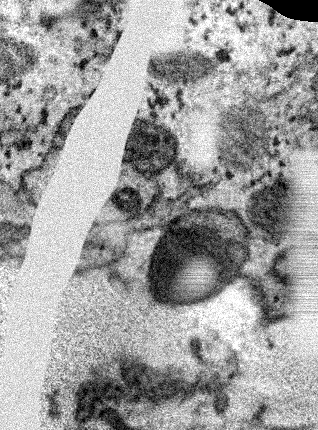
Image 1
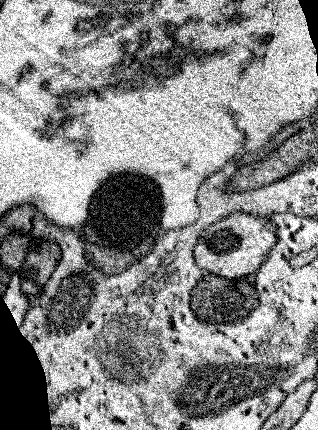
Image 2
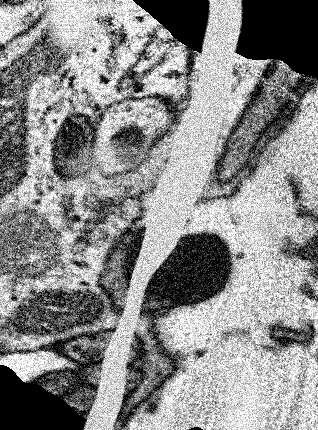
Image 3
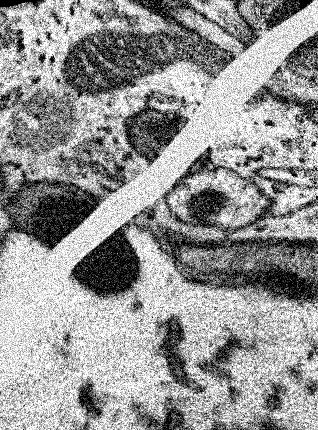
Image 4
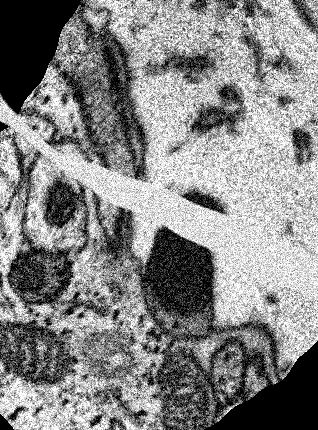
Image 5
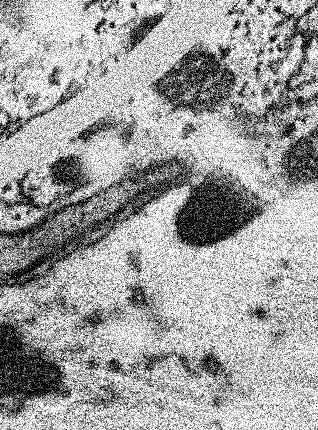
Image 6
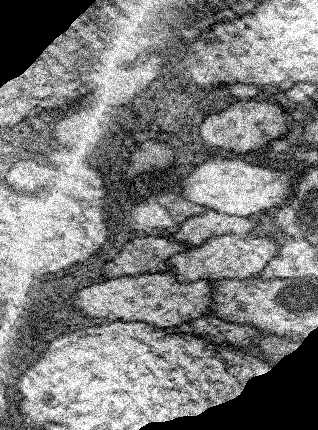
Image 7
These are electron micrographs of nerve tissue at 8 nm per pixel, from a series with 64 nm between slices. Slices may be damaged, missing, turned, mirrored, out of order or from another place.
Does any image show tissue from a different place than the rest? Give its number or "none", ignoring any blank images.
7

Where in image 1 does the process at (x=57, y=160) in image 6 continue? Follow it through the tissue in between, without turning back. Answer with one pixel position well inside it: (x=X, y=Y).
(x=125, y=193)

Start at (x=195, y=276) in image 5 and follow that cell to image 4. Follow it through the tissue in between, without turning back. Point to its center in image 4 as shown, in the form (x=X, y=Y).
(x=67, y=219)

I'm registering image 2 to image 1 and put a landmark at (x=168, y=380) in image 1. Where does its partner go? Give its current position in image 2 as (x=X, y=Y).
(x=108, y=88)

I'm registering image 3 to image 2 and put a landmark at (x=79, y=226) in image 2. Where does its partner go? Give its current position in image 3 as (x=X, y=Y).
(x=172, y=309)

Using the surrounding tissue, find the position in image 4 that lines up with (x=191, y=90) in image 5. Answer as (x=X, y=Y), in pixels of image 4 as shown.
(x=204, y=335)

